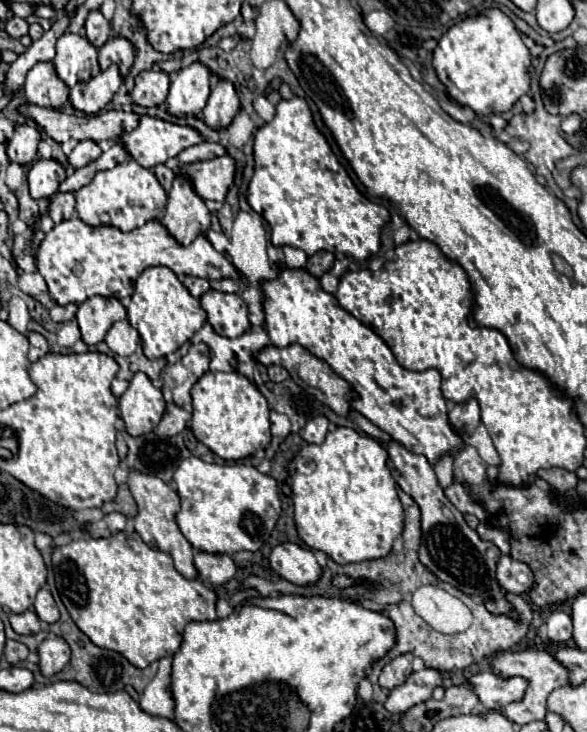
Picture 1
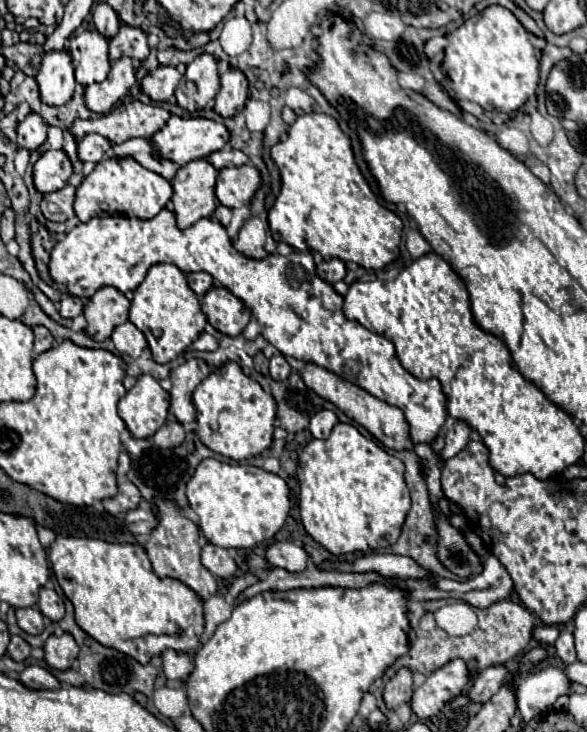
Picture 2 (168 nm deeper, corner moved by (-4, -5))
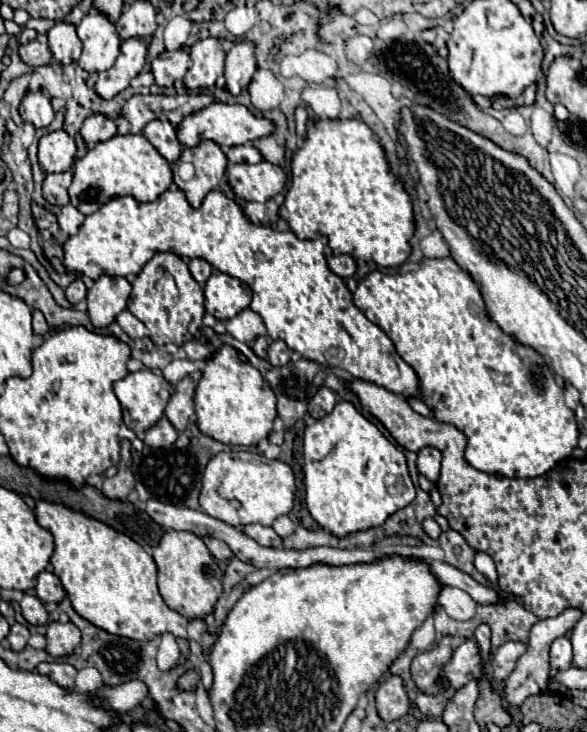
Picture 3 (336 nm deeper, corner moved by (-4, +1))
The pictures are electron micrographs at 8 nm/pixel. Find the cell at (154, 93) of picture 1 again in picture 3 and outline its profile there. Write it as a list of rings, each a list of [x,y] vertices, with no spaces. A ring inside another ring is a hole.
[[[179,49],[179,51],[163,51],[151,63],[155,83],[161,85],[161,87],[171,87],[177,79],[181,79],[185,75],[189,65],[191,65],[191,57],[183,49]]]

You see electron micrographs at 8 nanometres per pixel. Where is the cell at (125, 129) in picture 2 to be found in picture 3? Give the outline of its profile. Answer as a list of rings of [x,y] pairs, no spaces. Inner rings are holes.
[[[205,93],[185,95],[135,95],[123,107],[123,117],[131,123],[131,133],[139,133],[149,121],[161,119],[179,125],[185,117],[209,107],[217,99]]]

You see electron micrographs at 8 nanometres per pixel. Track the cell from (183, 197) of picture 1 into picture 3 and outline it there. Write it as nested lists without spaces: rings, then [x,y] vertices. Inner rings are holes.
[[[201,141],[195,147],[187,147],[183,149],[179,161],[189,161],[195,167],[195,177],[191,181],[181,181],[175,175],[175,183],[179,189],[185,191],[187,201],[193,207],[199,207],[205,199],[205,195],[211,189],[217,189],[217,185],[221,183],[221,179],[225,177],[225,169],[227,169],[227,157],[223,153],[223,149],[215,143],[215,141]]]

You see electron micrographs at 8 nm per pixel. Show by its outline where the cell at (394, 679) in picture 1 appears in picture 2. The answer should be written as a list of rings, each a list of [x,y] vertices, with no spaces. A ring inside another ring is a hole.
[[[401,667],[385,685],[383,699],[389,709],[395,709],[401,703],[409,703],[413,693],[413,673],[407,667]]]

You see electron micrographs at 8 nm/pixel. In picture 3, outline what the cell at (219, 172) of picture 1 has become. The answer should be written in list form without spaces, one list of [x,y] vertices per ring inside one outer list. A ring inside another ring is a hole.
[[[261,161],[257,165],[233,165],[227,169],[227,177],[237,197],[259,203],[265,203],[267,199],[281,193],[287,183],[285,171],[269,161]]]

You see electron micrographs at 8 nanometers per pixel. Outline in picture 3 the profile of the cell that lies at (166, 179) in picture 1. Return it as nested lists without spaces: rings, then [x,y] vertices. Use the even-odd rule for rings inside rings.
[[[151,121],[145,129],[143,135],[153,143],[153,147],[169,161],[177,161],[181,155],[181,143],[177,139],[177,127],[169,121]]]

